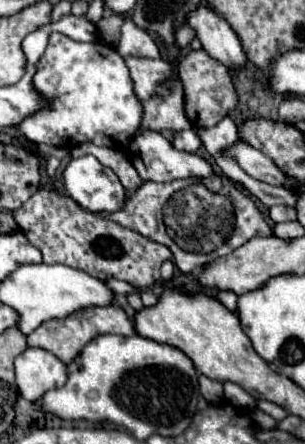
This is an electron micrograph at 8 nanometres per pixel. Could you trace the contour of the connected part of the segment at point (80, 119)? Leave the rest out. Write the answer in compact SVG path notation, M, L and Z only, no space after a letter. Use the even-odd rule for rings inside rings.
M51 33L45 55L37 65L33 85L53 101L53 109L29 117L17 129L33 143L73 149L81 143L125 149L137 135L143 103L133 91L133 81L123 57L109 45L85 45L61 33ZM73 77L73 79L71 79Z

